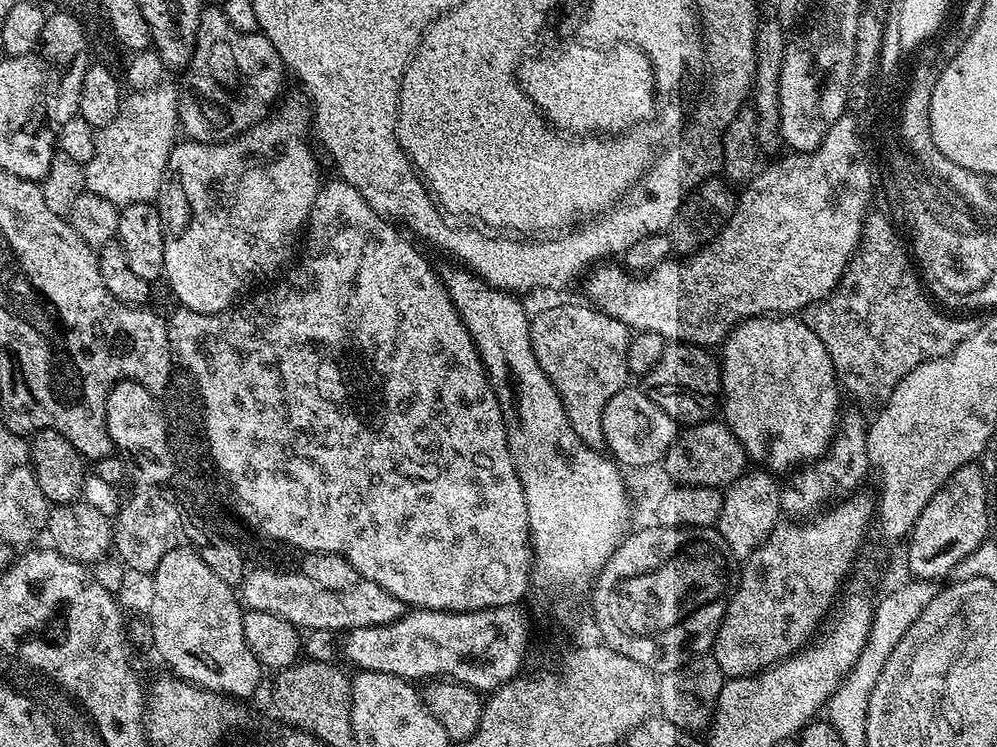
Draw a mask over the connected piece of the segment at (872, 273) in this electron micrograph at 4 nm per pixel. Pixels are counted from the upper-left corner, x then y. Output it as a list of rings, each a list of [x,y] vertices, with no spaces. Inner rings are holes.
[[[869,211],[864,217],[865,231],[860,236],[860,246],[848,263],[840,284],[825,300],[806,306],[802,313],[804,324],[810,326],[810,330],[814,330],[818,338],[822,338],[822,346],[826,346],[830,362],[834,362],[836,378],[843,391],[847,395],[849,392],[854,399],[861,400],[864,404],[876,404],[875,406],[888,403],[894,386],[898,386],[898,382],[902,382],[902,378],[906,378],[910,370],[927,360],[948,356],[981,326],[979,319],[955,320],[952,317],[955,315],[945,314],[933,303],[906,251],[905,241],[891,234],[896,227],[894,220],[886,213]]]

